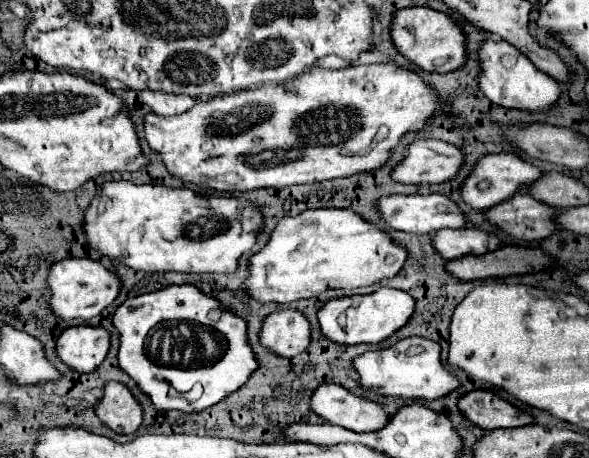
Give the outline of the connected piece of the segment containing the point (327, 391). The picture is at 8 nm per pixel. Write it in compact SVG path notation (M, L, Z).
M320 384L310 396L310 410L352 432L372 432L388 422L388 414L380 404L358 398L338 384Z

